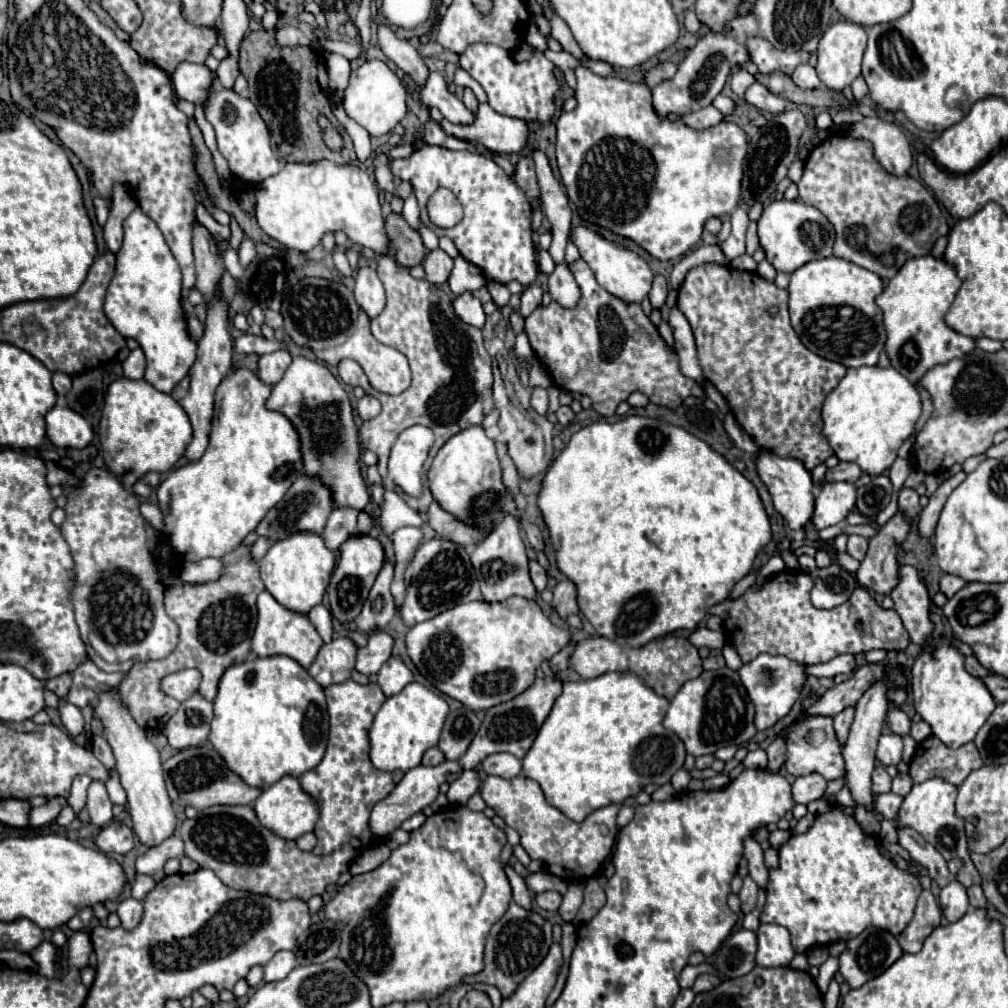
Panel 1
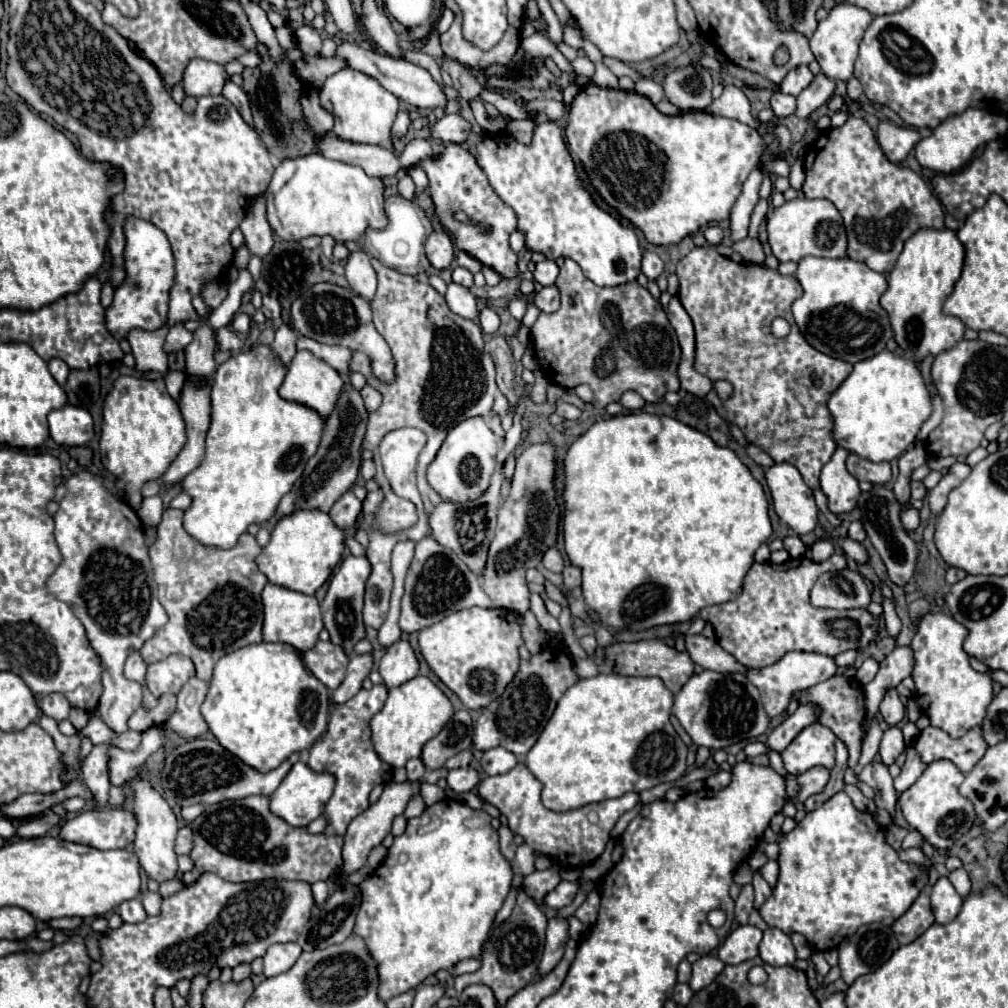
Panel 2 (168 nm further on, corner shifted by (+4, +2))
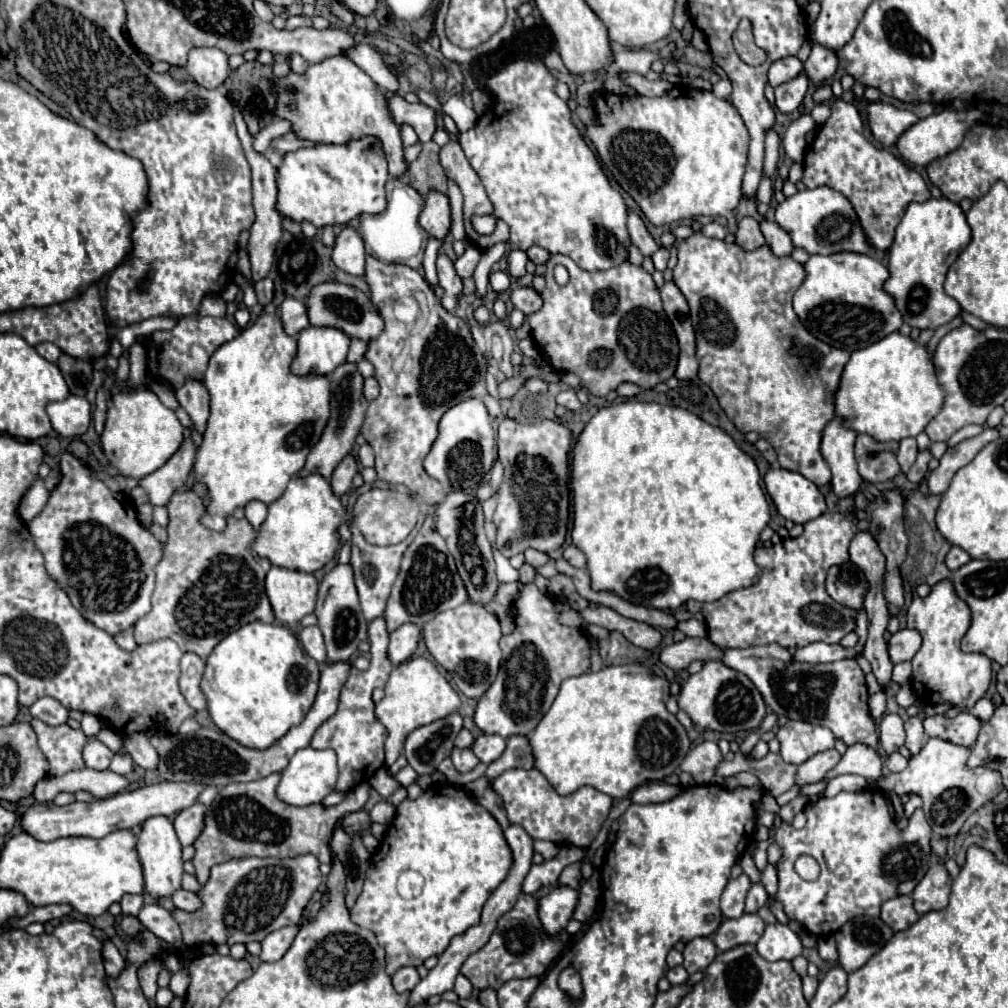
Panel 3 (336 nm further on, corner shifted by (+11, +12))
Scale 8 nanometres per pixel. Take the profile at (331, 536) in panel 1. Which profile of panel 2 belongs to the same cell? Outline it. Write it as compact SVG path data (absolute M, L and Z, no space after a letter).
M347 490L331 508L329 516L333 518L333 522L339 526L339 528L349 528L355 524L357 516L361 512L361 502L355 498L353 490Z

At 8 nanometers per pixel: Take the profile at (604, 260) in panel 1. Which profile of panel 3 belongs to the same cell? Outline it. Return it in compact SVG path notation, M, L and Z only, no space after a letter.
M516 60L512 64L508 64L506 68L502 68L498 74L494 74L490 80L488 80L488 92L492 94L494 102L492 106L478 118L478 122L462 132L458 136L458 142L468 158L468 162L472 164L472 168L478 172L492 204L494 204L494 212L498 218L502 218L508 226L510 226L510 248L514 250L528 250L530 246L540 246L544 250L548 250L550 254L566 254L570 256L582 270L588 270L588 272L596 272L596 270L610 270L612 266L620 266L620 262L626 262L628 260L628 248L630 248L630 236L628 236L628 226L626 226L626 220L628 220L628 210L626 210L626 204L620 196L620 192L616 188L612 188L610 180L606 178L602 166L598 164L598 158L596 154L588 148L588 144L584 142L582 134L578 132L578 128L572 124L572 112L568 108L568 104L564 100L560 100L556 94L554 94L554 84L556 80L550 76L548 68L542 64L542 62L532 62L532 60Z

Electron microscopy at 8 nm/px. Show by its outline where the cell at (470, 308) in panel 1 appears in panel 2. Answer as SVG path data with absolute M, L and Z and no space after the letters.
M455 282L449 284L445 292L445 300L451 308L451 312L463 316L463 318L475 318L477 316L477 298L469 288L463 288Z

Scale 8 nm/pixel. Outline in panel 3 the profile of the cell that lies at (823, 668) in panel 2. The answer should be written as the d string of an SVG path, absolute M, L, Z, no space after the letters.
M860 608L858 618L862 618L862 632L858 632L860 640L856 648L842 648L840 644L826 644L826 642L812 642L808 646L796 648L792 652L792 658L796 658L796 662L808 662L808 664L824 664L824 662L836 662L842 658L856 658L862 654L864 642L866 642L866 634L868 634L868 618L864 608Z

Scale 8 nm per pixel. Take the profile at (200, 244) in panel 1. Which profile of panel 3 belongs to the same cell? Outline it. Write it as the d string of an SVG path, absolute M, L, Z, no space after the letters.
M188 380L184 382L180 388L174 390L178 404L188 412L188 416L194 422L196 432L204 432L206 428L206 420L208 420L208 402L210 402L210 394L204 386L202 380Z

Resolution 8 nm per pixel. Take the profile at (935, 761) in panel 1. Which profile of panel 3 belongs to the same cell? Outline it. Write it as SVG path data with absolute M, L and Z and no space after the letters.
M960 712L954 718L930 716L924 720L924 732L928 738L944 738L952 744L970 748L980 732L982 722L970 712Z

